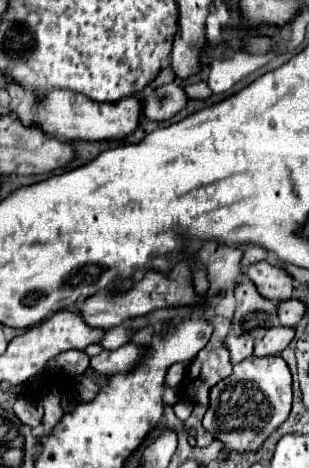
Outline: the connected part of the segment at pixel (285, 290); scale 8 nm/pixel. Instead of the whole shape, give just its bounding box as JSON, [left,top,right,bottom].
[245,260,293,304]

